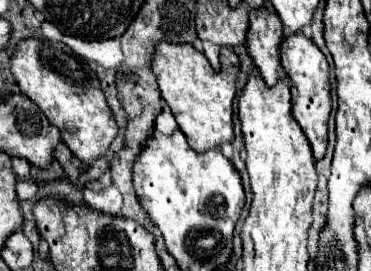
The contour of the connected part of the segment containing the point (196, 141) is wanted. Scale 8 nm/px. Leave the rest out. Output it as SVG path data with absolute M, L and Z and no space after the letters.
M157 42L153 50L153 74L157 76L159 90L167 106L171 108L179 128L187 136L189 144L197 152L209 148L219 148L223 140L233 140L233 98L235 82L239 72L239 58L233 50L221 48L221 70L215 70L203 52L195 50L191 44Z

